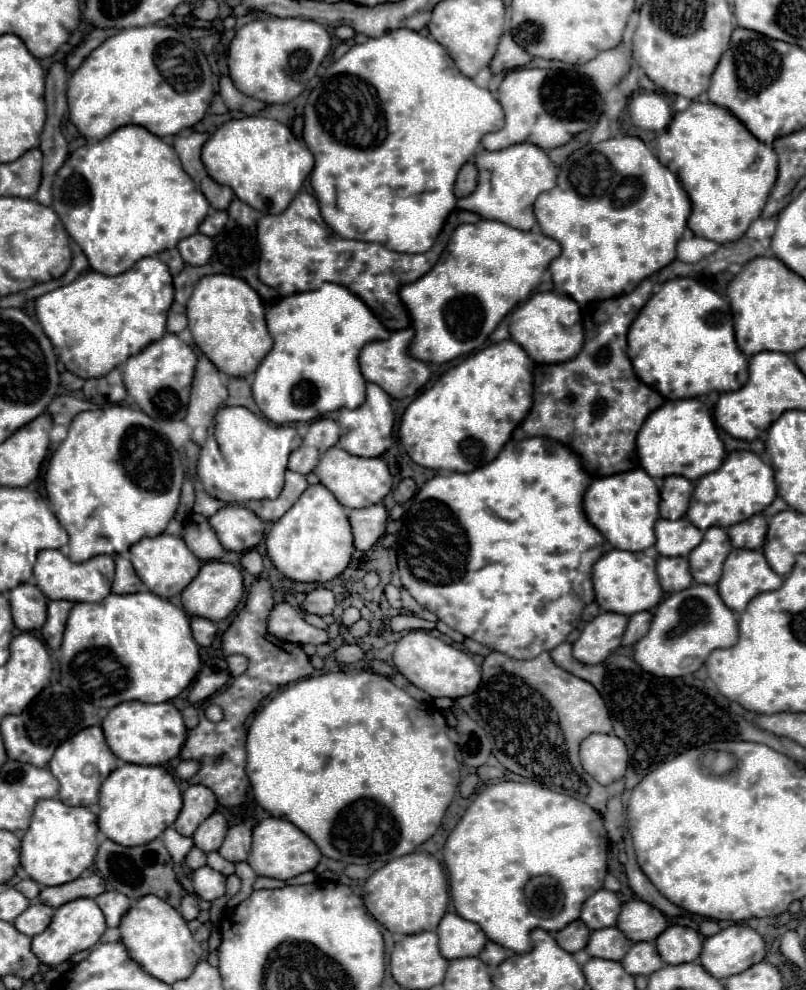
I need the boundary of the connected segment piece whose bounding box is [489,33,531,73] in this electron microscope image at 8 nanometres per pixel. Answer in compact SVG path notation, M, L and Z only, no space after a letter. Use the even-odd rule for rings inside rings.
M505 33L499 41L497 53L495 53L489 69L491 69L491 73L503 73L503 71L511 71L515 67L523 67L529 61L531 61L531 55L525 49L521 49L509 33Z

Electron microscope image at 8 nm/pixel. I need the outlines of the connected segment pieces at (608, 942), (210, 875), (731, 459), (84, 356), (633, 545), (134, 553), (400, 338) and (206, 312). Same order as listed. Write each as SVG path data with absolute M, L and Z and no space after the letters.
M607 927L591 933L585 951L589 957L621 961L629 947L631 947L631 941L617 927Z
M199 867L193 871L193 889L199 899L213 901L217 897L225 895L225 875L211 869L211 867Z
M733 451L727 455L727 459L723 461L723 465L715 471L709 473L707 477L701 477L695 485L693 497L691 497L691 505L687 511L687 519L701 531L709 529L709 527L729 527L735 525L739 521L745 521L747 517L753 517L755 513L761 513L767 505L771 505L771 501L777 495L777 487L775 487L775 477L773 477L773 469L763 463L763 459L751 451Z
M145 257L115 277L95 271L81 275L73 283L37 297L35 311L67 371L83 379L105 377L111 369L125 363L127 357L165 335L173 293L169 267L157 257Z
M643 469L595 479L583 497L583 509L591 525L595 525L615 549L645 551L655 543L653 525L659 519L659 489Z
M167 533L151 539L141 539L139 543L135 543L131 547L129 559L135 571L139 573L139 579L147 585L147 589L163 599L179 595L195 579L201 567L201 561L193 555L193 551L185 545L185 541L181 537L173 537Z
M411 327L395 331L385 341L367 343L361 349L361 355L359 355L359 365L361 365L361 373L363 373L365 381L377 383L387 395L391 395L395 399L403 399L403 397L415 395L429 381L429 375L431 375L427 363L423 363L419 359L413 359L407 353L407 347L409 347L409 341L413 339L413 333L415 331Z
M231 275L203 277L187 303L187 319L193 341L209 361L229 377L247 377L255 373L261 359L271 351L273 339L265 325L263 303L243 279Z

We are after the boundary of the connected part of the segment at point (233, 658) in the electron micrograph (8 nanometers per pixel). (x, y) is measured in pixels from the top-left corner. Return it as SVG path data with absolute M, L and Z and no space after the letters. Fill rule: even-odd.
M229 655L227 657L227 663L229 663L229 669L231 669L231 673L235 677L241 675L241 673L245 673L247 667L249 667L249 659L243 657L243 655Z

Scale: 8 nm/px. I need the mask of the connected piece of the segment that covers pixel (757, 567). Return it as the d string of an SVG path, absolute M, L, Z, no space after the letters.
M733 549L723 565L723 575L717 583L717 593L731 611L743 611L747 603L763 593L775 591L783 583L765 561L761 551Z

